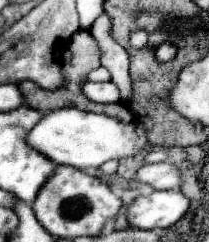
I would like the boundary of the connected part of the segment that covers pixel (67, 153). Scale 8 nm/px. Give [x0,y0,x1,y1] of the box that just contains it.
[26,106,148,170]

